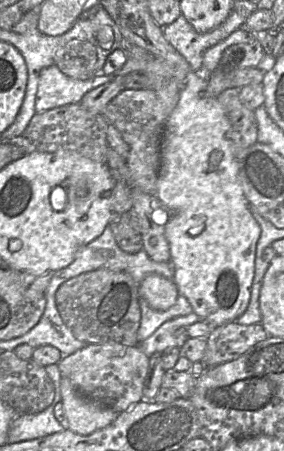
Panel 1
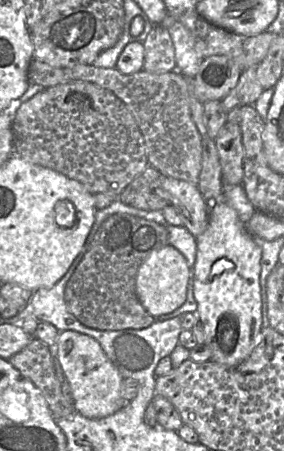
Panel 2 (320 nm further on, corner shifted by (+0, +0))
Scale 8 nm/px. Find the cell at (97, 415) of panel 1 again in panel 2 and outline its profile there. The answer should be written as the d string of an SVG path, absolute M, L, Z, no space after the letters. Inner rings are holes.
M62 331L54 347L71 393L76 413L89 419L110 416L126 405L121 396L123 377L104 353L100 344L90 336L75 331Z

